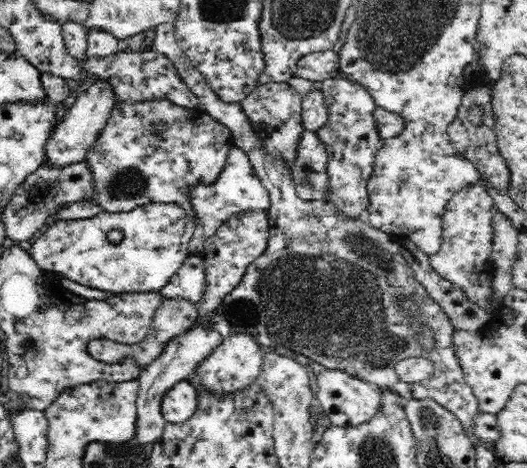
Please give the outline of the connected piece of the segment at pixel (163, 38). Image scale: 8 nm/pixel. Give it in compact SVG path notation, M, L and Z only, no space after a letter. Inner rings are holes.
M165 22L156 26L156 38L154 51L167 57L174 65L175 72L185 86L187 86L200 99L199 108L212 115L219 123L225 124L232 131L234 144L239 145L248 152L253 165L258 171L259 179L264 183L270 194L270 209L268 210L269 222L271 222L272 235L269 240L268 250L257 263L253 263L244 280L239 284L220 305L216 313L217 327L213 331L203 331L199 326L192 334L185 335L179 342L173 342L160 358L157 358L151 366L144 367L138 377L138 395L136 406L138 409L139 440L140 443L154 444L163 435L167 420L162 410L164 395L177 381L191 378L202 361L223 342L225 337L233 333L251 333L255 340L265 348L285 345L293 351L299 351L315 361L319 361L325 367L340 367L351 375L369 381L374 386L393 388L408 400L436 399L443 407L452 411L461 421L464 427L469 425L473 415L477 413L478 399L464 381L464 372L461 370L458 356L456 355L456 342L454 339L454 326L447 312L429 295L423 283L416 279L412 265L405 259L401 245L383 231L373 228L366 220L357 219L346 222L329 203L324 200L309 202L303 200L297 194L294 180L289 178L281 164L277 161L269 161L265 154L258 149L258 139L254 137L253 129L249 127L249 120L239 105L226 104L218 98L211 89L207 80L193 67L191 59L182 50L175 37L174 22ZM412 291L413 295L419 295L424 300L424 311L428 311L428 319L431 319L433 328L437 329L438 346L432 354L421 350L421 346L414 343L414 339L407 330L403 317L393 307L393 297L398 292ZM420 358L431 367L431 371L421 381L411 383L400 378L396 373L396 365L403 359Z

